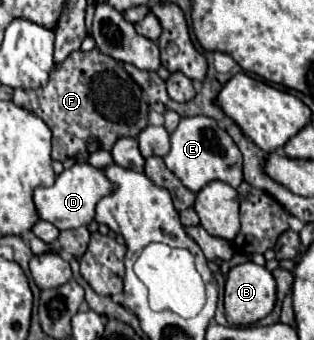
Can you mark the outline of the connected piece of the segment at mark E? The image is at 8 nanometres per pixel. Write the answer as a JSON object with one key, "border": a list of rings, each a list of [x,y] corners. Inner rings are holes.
{"border":[[[183,117],[177,125],[177,129],[171,133],[171,151],[165,155],[165,165],[171,169],[181,183],[191,189],[199,191],[209,181],[225,181],[231,187],[239,187],[243,181],[243,159],[241,151],[233,143],[233,139],[227,135],[227,131],[217,127],[217,121],[211,117]]]}

